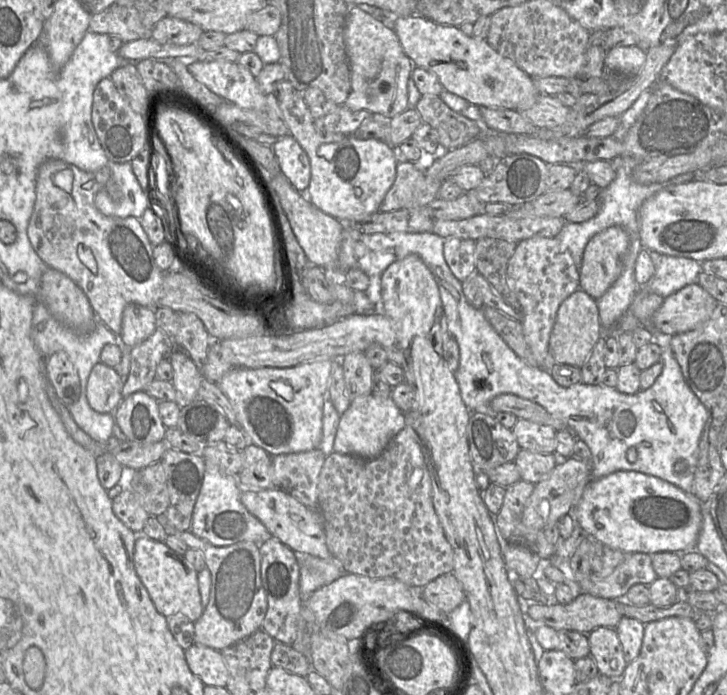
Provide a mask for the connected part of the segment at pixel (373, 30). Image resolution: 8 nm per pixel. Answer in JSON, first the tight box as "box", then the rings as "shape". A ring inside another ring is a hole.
{"box":[344,6,412,121],"shape":[[[350,6],[345,46],[351,69],[351,92],[344,106],[352,111],[367,110],[388,121],[408,107],[408,80],[412,75],[412,60],[403,50],[396,32],[357,6]]]}

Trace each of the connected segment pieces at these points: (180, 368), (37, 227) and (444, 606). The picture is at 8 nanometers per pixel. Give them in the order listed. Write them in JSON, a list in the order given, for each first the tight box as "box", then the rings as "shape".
[{"box":[169,349,202,407],"shape":[[[175,349],[169,361],[173,369],[172,384],[176,390],[176,403],[180,407],[191,403],[198,397],[202,375],[187,353]]]},{"box":[27,159,164,337],"shape":[[[60,159],[43,162],[37,171],[36,199],[27,227],[30,243],[40,259],[50,268],[68,276],[87,296],[95,315],[111,332],[119,337],[122,313],[126,305],[136,303],[155,308],[159,305],[164,273],[155,264],[152,249],[140,220],[102,214],[94,204],[99,191],[106,191],[112,201],[121,199],[121,192],[112,180],[111,171],[103,167],[87,172]]]},{"box":[421,573,465,614],"shape":[[[453,573],[437,577],[421,589],[421,596],[443,613],[449,614],[465,599],[465,592]]]}]

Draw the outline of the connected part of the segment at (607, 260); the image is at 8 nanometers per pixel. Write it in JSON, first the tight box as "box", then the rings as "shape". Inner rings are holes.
{"box":[579,226,630,299],"shape":[[[611,226],[587,243],[579,266],[579,289],[599,299],[620,276],[630,237],[620,226]]]}

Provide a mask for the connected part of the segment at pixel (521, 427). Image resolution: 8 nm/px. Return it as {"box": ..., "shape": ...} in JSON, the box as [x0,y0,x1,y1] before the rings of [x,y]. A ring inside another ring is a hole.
{"box":[512,418,557,454],"shape":[[[519,418],[512,431],[521,449],[542,454],[552,454],[556,451],[557,431],[551,426]]]}

